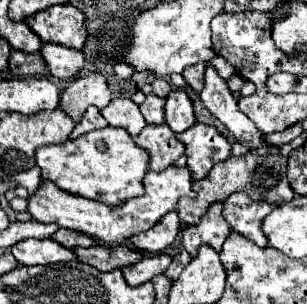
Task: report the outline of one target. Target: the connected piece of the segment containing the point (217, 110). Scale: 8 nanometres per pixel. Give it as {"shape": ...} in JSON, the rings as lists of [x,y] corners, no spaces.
{"shape":[[[210,62],[206,64],[206,84],[200,92],[200,100],[236,136],[238,142],[246,144],[248,148],[266,146],[266,142],[262,140],[262,132],[258,132],[254,122],[250,122],[240,112],[226,80],[218,76],[216,68]]]}

